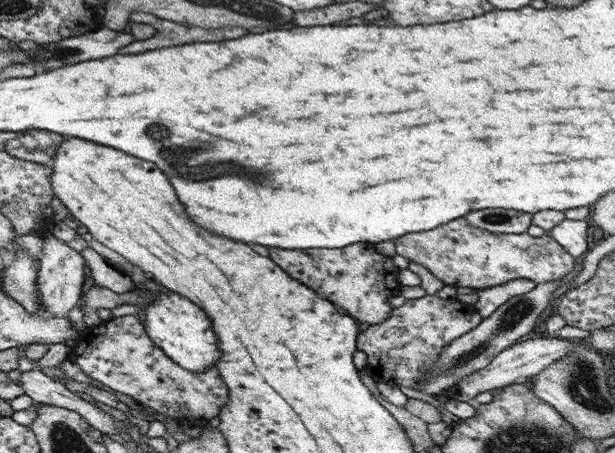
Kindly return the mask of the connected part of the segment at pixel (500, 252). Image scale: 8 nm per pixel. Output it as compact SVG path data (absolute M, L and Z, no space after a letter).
M465 216L432 230L398 236L396 253L424 266L445 285L473 290L493 288L524 278L533 282L559 282L577 266L576 260L546 232L541 237L522 234L494 234L474 228Z

